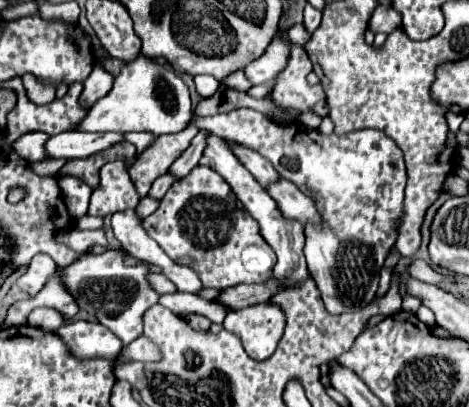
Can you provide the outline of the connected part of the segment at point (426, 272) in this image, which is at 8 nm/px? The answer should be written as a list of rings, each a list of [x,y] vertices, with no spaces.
[[[412,260],[412,266],[410,266],[410,274],[416,278],[416,280],[422,280],[422,282],[428,282],[428,284],[438,284],[440,280],[446,280],[442,274],[434,272],[424,260]]]

